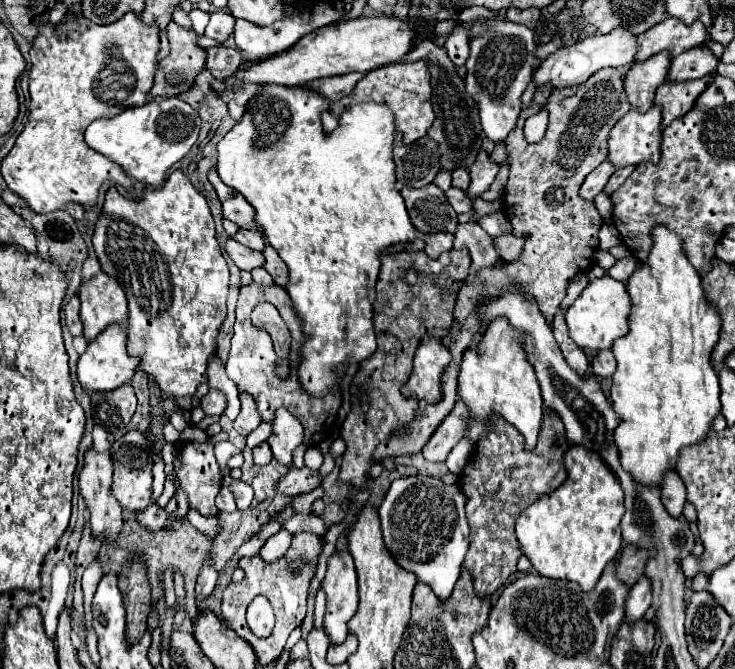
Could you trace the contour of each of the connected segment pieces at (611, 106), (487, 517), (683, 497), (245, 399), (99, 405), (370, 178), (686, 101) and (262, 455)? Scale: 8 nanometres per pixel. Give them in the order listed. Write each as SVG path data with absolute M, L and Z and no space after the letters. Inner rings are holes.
M601 69L593 73L583 85L567 87L567 89L555 89L549 95L549 101L545 105L549 111L549 125L547 133L539 143L527 143L523 137L523 123L541 111L539 105L531 103L531 107L523 109L519 115L519 121L507 137L507 153L509 153L509 181L503 191L503 211L507 213L513 235L525 237L525 251L519 261L483 269L479 273L479 279L463 285L457 293L457 305L455 305L455 319L463 325L461 335L453 341L449 335L441 341L451 349L453 361L449 363L445 375L443 375L443 399L437 405L429 405L425 401L419 401L419 411L415 415L415 421L409 425L409 433L405 437L389 437L375 449L375 459L387 455L407 455L407 453L419 453L423 445L429 441L437 425L449 415L453 405L457 403L457 373L459 363L463 357L463 351L471 345L471 337L477 329L477 315L473 309L477 303L485 297L495 297L503 289L507 289L511 283L521 281L529 295L535 297L539 309L543 311L547 323L553 323L553 317L557 313L559 303L565 297L565 289L569 281L577 275L587 271L593 265L593 255L599 245L599 227L603 223L599 211L594 203L585 201L579 197L579 187L583 179L605 161L607 157L607 139L611 127L631 109L625 97L623 89L623 77L617 69Z
M555 415L543 419L543 429L539 433L539 443L533 451L523 449L523 437L507 425L507 421L497 419L493 431L481 439L465 465L459 487L467 497L467 519L471 527L471 547L465 557L465 569L473 577L475 593L485 597L495 593L507 579L517 571L517 559L523 555L521 545L515 537L515 519L527 505L543 495L555 491L565 479L563 453L569 447L563 423ZM561 439L561 447L553 447L553 441Z
M675 471L665 473L663 485L661 485L661 501L673 517L681 517L683 505L687 501L687 489L685 489L681 477L677 477Z
M239 393L239 399L241 399L241 413L233 421L233 427L239 435L247 437L253 429L259 427L261 417L259 417L259 413L255 409L255 403L253 403L253 397L249 393Z
M121 385L119 389L107 393L93 393L91 401L95 423L101 425L107 433L123 431L131 421L137 403L131 385Z
M265 85L263 91L249 101L245 117L217 145L217 173L225 185L237 189L249 201L255 209L255 225L289 267L285 289L305 335L297 377L311 397L341 391L343 377L337 377L335 367L351 367L375 353L373 303L381 267L379 255L383 249L417 239L403 197L395 187L397 179L391 153L395 133L393 113L379 103L359 103L345 109L333 133L325 133L321 127L321 113L325 109L329 109L329 101L305 91L305 87Z
M709 77L695 79L695 81L683 81L683 83L665 81L655 93L655 105L663 109L661 125L667 127L673 119L685 115L693 107L697 95L705 89L707 83L709 83Z
M267 443L257 445L257 447L253 449L253 459L255 459L257 465L267 465L267 463L273 459L273 455L271 455L271 447L269 447Z

